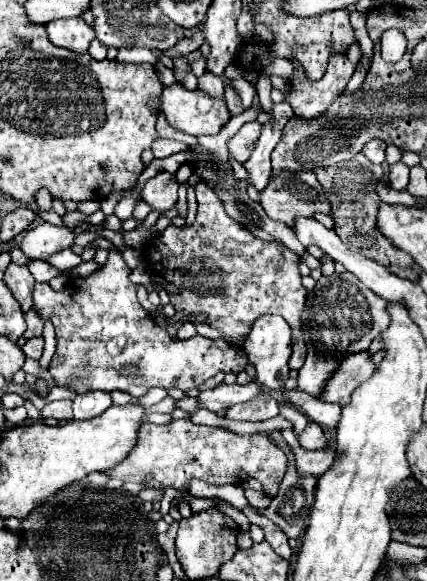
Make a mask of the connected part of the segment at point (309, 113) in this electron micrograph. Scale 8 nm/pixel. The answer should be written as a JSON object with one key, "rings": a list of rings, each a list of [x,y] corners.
{"rings":[[[334,54],[334,56],[330,56],[324,78],[310,82],[304,76],[300,64],[296,64],[296,62],[292,62],[292,64],[298,72],[290,80],[290,86],[294,88],[294,92],[290,94],[288,102],[294,108],[294,114],[300,118],[306,118],[306,120],[322,116],[328,110],[328,106],[332,104],[332,100],[336,100],[344,92],[348,80],[352,78],[352,74],[356,70],[356,64],[352,64],[344,54]]]}

